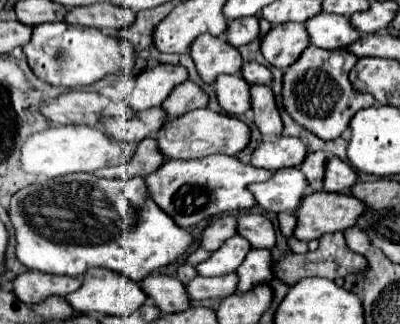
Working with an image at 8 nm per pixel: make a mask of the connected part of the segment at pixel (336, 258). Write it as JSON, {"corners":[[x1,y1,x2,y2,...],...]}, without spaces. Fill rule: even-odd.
{"corners":[[333,232,333,234,325,234,319,238,319,250,317,252,309,252,305,256,301,254,283,254,277,262,273,262,271,270,273,270,273,276,281,282,285,282,287,286,291,284,297,284,301,278,305,276,319,276,319,278,327,278,327,280,337,280,337,278,345,278,349,274,355,274,355,272,361,272,363,266,367,266,365,258,361,254,355,254,347,248,345,244,345,238,341,232]]}

